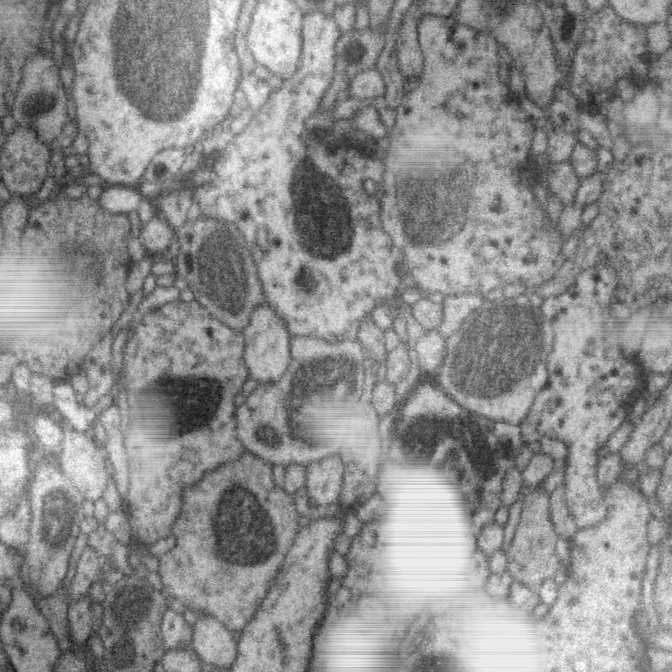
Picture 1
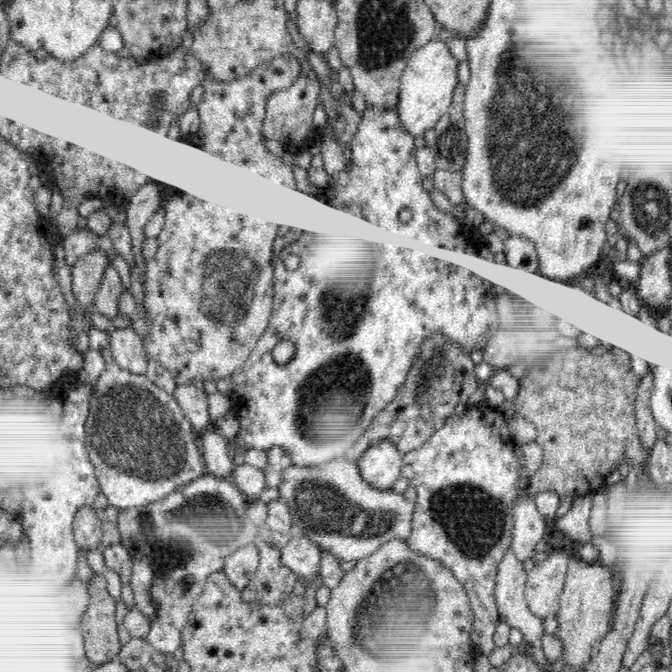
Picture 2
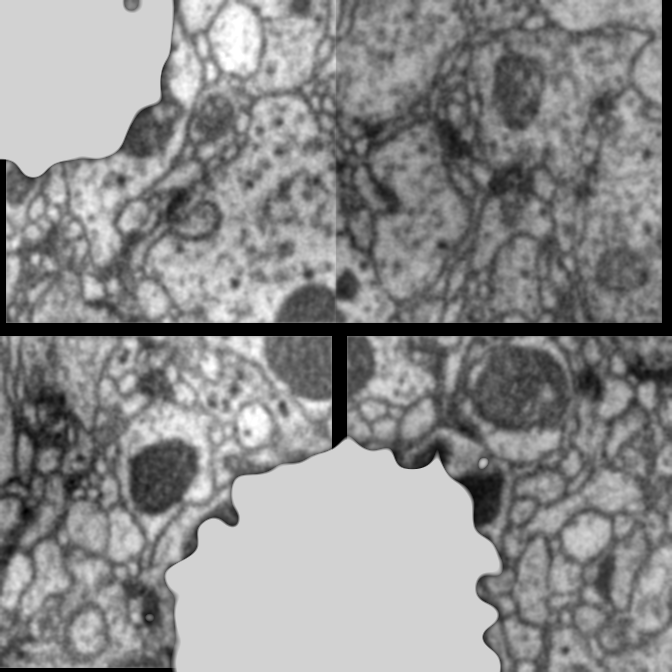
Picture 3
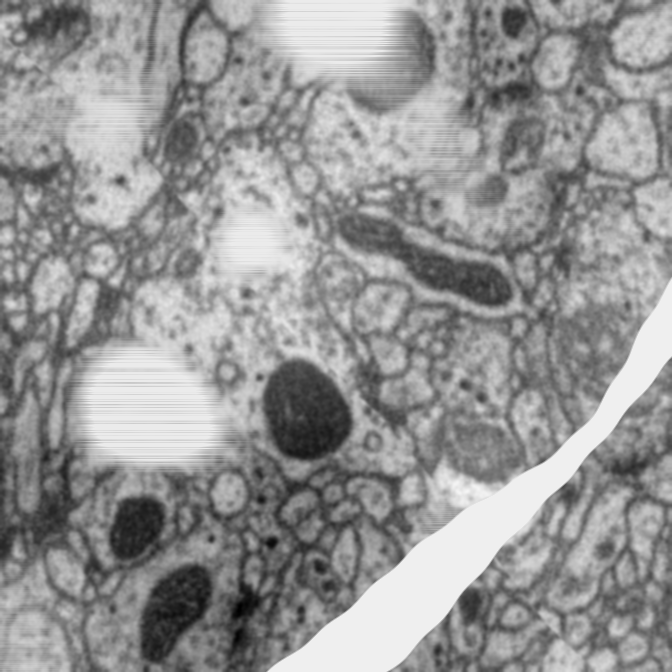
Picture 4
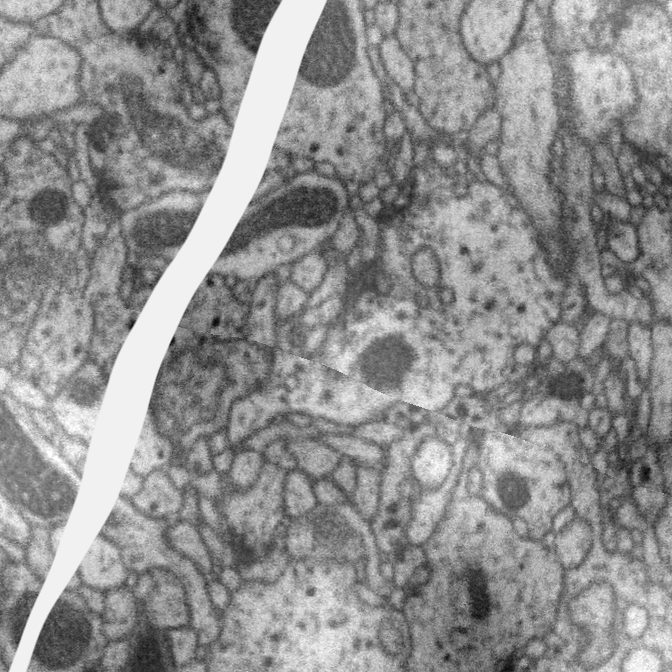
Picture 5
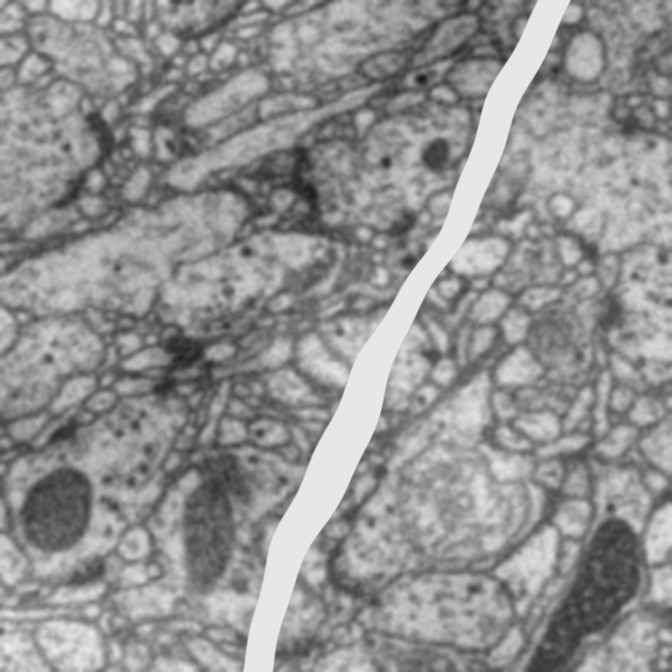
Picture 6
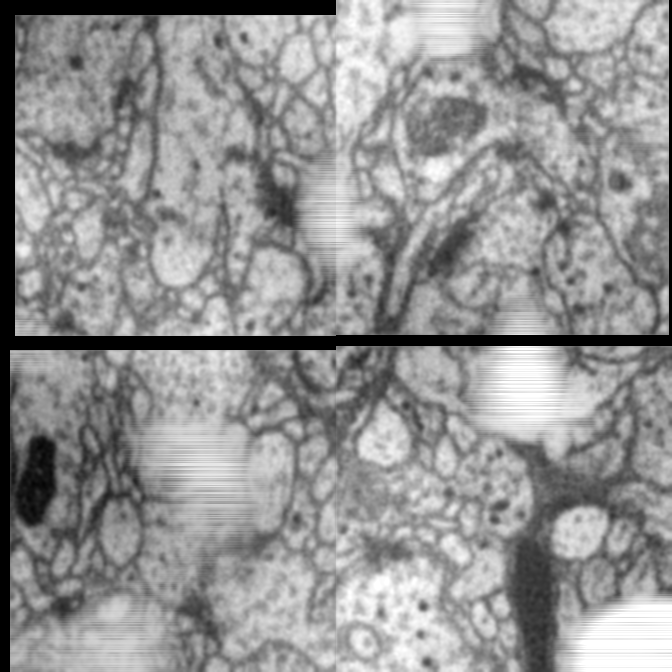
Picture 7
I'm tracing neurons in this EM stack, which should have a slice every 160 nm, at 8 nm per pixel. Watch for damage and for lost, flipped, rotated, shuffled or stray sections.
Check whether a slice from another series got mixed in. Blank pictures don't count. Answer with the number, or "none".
none

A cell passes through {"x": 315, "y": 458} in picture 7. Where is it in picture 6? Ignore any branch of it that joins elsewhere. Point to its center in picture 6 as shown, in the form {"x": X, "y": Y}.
{"x": 492, "y": 304}

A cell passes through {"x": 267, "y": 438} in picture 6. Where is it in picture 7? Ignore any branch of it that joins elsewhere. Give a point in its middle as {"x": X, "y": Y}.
{"x": 366, "y": 217}

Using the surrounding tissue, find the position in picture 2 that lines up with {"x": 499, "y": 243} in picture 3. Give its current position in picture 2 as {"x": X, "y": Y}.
{"x": 135, "y": 302}

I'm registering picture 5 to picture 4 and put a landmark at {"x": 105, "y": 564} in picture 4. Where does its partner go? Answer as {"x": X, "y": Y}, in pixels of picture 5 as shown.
{"x": 535, "y": 527}

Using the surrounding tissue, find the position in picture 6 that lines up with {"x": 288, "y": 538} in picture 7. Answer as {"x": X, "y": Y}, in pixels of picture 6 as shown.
{"x": 570, "y": 234}

